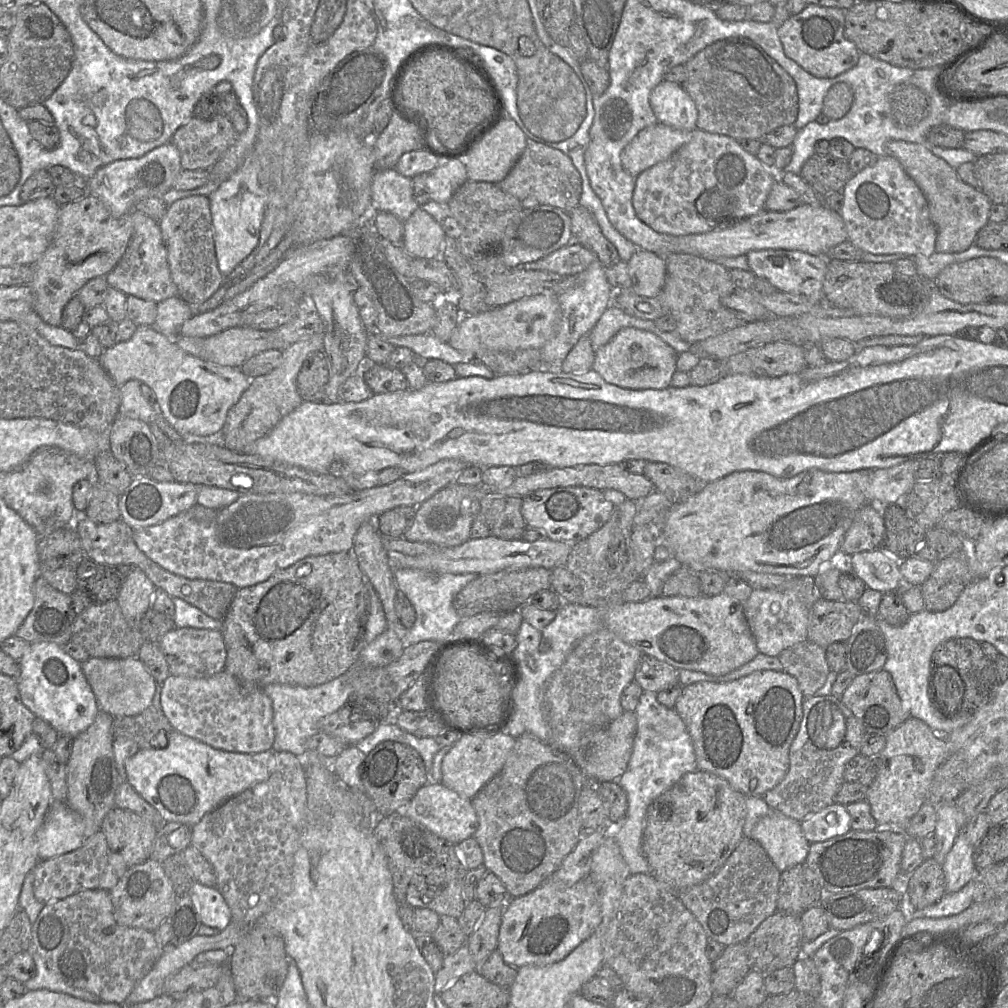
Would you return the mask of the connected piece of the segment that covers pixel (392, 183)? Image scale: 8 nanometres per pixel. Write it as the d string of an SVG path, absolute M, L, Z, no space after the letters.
M395 168L375 171L371 183L371 210L390 212L401 221L406 221L413 212L420 208L413 196L412 179L398 173Z

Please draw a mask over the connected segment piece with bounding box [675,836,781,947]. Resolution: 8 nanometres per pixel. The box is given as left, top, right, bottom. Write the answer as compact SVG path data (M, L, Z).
M743 837L724 865L702 883L677 890L676 895L702 925L707 937L725 947L745 943L750 934L767 917L777 911L778 888L781 872L764 848L752 837Z

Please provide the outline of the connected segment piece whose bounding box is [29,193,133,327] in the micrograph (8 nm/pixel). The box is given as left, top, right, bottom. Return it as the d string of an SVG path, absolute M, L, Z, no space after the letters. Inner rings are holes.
M86 193L81 199L62 205L53 239L43 255L33 264L34 278L29 284L34 295L34 310L51 326L61 326L62 312L69 300L92 278L107 276L122 258L133 233L131 213L114 217L95 196Z

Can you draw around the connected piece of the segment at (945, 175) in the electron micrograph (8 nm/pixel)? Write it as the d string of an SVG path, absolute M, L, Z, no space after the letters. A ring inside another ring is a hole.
M893 140L887 142L886 154L894 157L901 164L904 171L923 192L930 218L937 231L935 251L938 253L963 252L975 244L978 232L990 221L992 202L980 189L963 182L956 169L935 156L929 147L925 144Z

